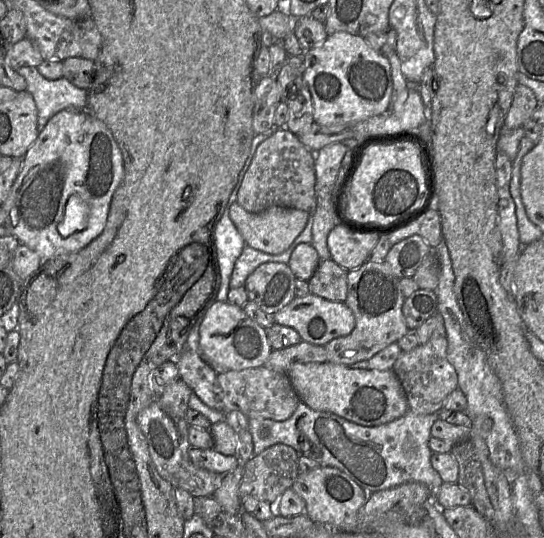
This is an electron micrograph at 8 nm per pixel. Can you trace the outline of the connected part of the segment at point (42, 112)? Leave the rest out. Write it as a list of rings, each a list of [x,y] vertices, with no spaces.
[[[36,67],[17,69],[34,98],[38,111],[38,128],[44,128],[51,117],[64,109],[86,110],[87,90],[74,86],[65,78],[48,80]]]

